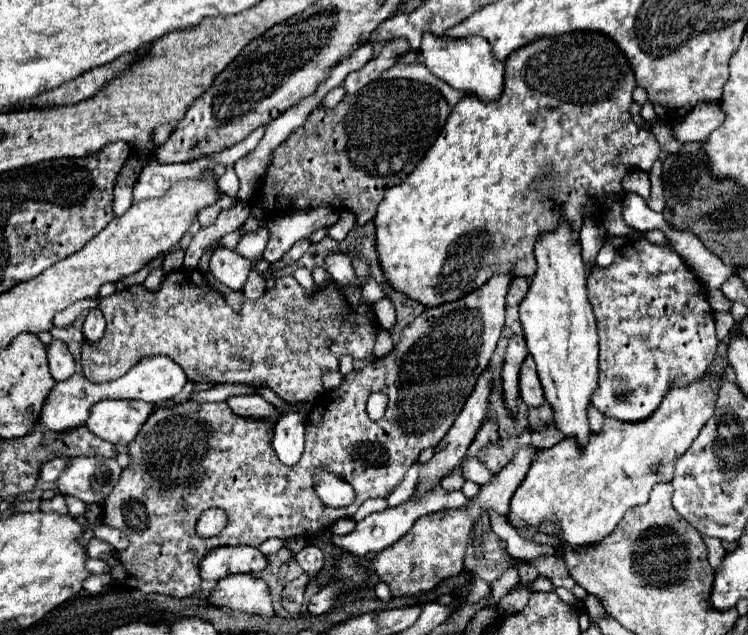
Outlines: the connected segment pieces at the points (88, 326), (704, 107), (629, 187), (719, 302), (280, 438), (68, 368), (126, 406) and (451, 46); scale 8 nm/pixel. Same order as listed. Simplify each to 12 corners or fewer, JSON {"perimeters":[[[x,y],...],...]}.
{"perimeters":[[[96,306],[84,320],[84,336],[98,340],[104,334],[104,316]],[[696,104],[676,124],[680,142],[702,142],[724,122],[718,104]],[[630,172],[622,186],[644,200],[650,200],[650,180],[646,172]],[[710,290],[708,300],[714,312],[730,310],[722,290]],[[282,414],[274,426],[278,460],[294,466],[304,448],[306,416]],[[62,340],[46,346],[50,374],[66,380],[74,374],[72,354]],[[102,400],[86,428],[114,446],[152,412],[142,400]],[[422,34],[420,62],[480,100],[496,100],[504,64],[486,38]]]}

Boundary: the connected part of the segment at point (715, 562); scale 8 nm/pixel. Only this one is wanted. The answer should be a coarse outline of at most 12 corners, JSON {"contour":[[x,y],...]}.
{"contour":[[702,535],[714,571],[725,556],[721,540]]}

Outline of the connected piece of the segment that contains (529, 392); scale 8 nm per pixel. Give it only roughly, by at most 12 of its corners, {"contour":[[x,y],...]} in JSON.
{"contour":[[528,354],[520,368],[520,396],[528,406],[544,402],[536,364]]}

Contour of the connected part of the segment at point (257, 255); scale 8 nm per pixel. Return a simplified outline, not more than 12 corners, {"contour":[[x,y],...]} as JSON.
{"contour":[[266,226],[244,236],[236,252],[252,262],[262,258],[268,242]]}

